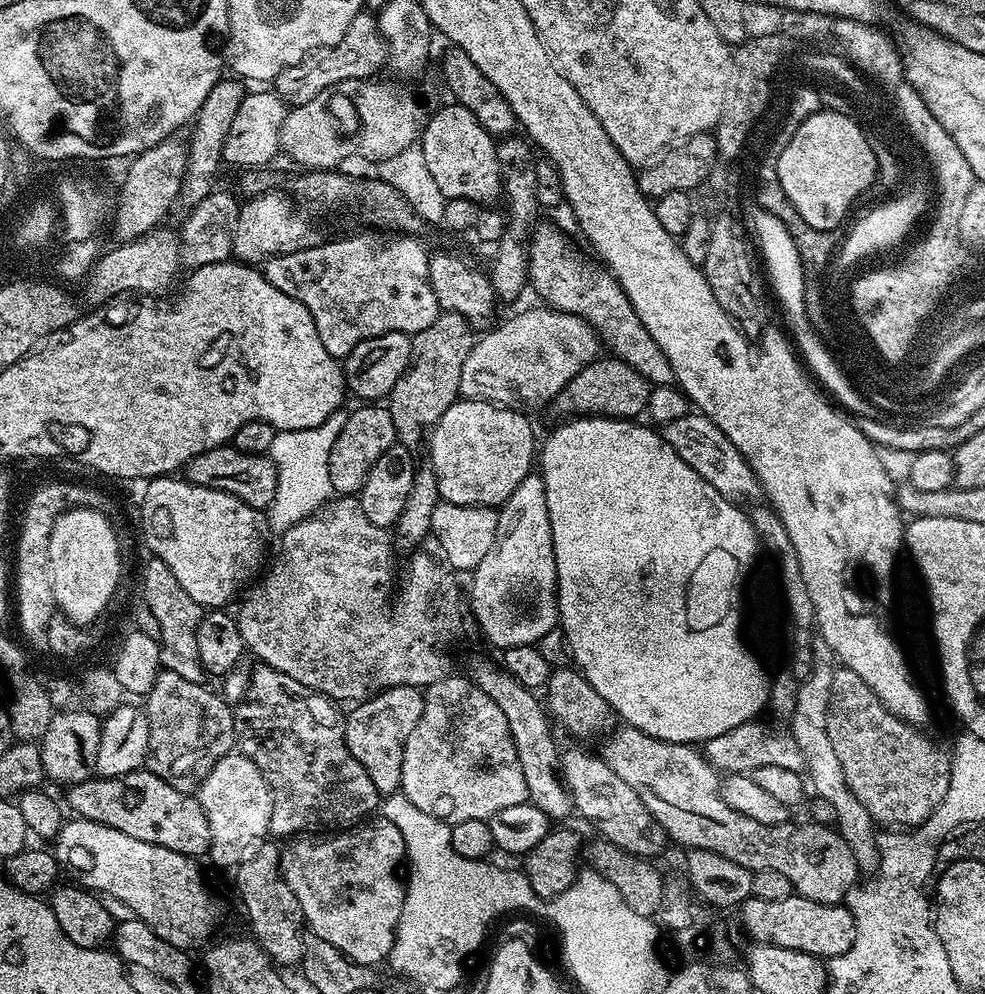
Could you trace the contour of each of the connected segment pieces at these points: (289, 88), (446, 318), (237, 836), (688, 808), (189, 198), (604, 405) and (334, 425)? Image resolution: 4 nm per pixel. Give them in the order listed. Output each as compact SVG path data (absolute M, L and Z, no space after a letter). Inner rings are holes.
M361 10L338 43L314 50L309 56L302 58L302 62L286 66L286 70L282 70L282 74L275 78L274 91L289 106L314 102L321 99L325 95L323 92L335 84L344 84L347 80L364 82L375 77L372 75L380 67L385 67L387 59L388 45L380 37L376 16L371 11Z
M441 311L440 316L426 326L426 330L412 336L412 361L386 398L388 413L390 418L394 418L397 441L406 446L406 450L414 454L420 454L423 448L425 451L442 414L446 414L460 396L462 366L466 366L473 343L472 325L462 318L462 314L454 312Z
M231 752L223 756L200 783L196 797L210 822L211 846L208 858L220 868L237 867L256 842L269 833L273 800L264 775L248 756Z
M620 726L620 729L604 744L602 758L638 794L638 798L646 806L646 810L661 824L673 841L684 844L685 849L705 848L714 850L714 854L722 854L722 858L730 858L730 862L738 862L738 866L746 866L753 874L760 872L777 872L792 883L791 891L798 896L805 896L814 902L838 904L848 899L848 892L856 887L858 862L846 846L835 827L824 824L800 824L795 822L766 826L762 822L754 822L754 818L746 818L738 814L738 810L730 810L726 806L723 795L717 794L722 788L722 776L693 745L675 744L669 740L659 740L656 736L647 736L642 730Z
M222 78L206 94L206 102L196 112L192 128L192 141L187 141L188 149L188 170L184 173L184 179L180 181L180 189L176 195L174 205L175 211L180 214L190 213L204 198L214 191L212 179L216 171L222 168L222 157L224 155L224 143L226 134L230 134L230 122L234 122L234 114L238 114L238 106L242 106L246 95L246 88L239 79ZM196 124L196 125L195 125Z
M607 359L593 360L577 376L570 378L568 385L553 398L551 411L556 411L560 418L603 416L614 420L630 420L639 417L639 412L643 413L647 409L652 392L648 379L624 360Z
M339 411L313 428L277 431L270 455L276 463L278 490L266 510L266 519L273 533L287 532L298 522L315 516L333 499L334 493L330 486L330 446L334 446L334 438L338 438L338 430L342 430L342 426L346 426L346 415Z

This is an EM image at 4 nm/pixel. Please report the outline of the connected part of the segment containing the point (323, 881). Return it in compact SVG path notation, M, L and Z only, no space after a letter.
M372 818L367 822L349 826L335 834L301 834L287 841L284 853L278 857L280 875L294 890L304 911L307 927L315 936L330 942L356 964L377 966L389 959L396 937L396 924L404 905L405 885L396 877L396 867L405 859L404 839L394 822Z

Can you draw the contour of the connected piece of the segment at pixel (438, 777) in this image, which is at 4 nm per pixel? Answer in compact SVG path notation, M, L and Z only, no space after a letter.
M447 676L423 689L422 718L418 718L418 726L414 726L410 738L406 738L400 779L400 791L410 802L414 802L414 806L418 806L418 810L450 825L466 822L470 818L491 821L492 816L506 806L518 806L528 800L528 787L506 714L498 710L490 697L480 692L477 684L460 676Z

